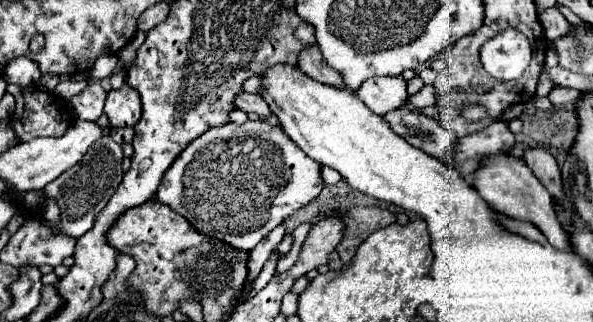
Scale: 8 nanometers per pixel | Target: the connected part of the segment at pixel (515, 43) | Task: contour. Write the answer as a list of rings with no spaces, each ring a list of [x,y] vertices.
[[[505,30],[487,42],[487,52],[481,52],[481,64],[497,80],[517,80],[529,66],[531,56],[531,44],[523,34]]]

